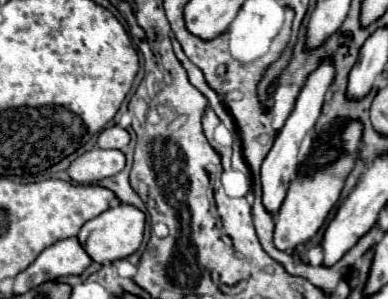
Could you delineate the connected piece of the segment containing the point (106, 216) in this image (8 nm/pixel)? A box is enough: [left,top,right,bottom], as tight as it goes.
[76,204,146,264]

